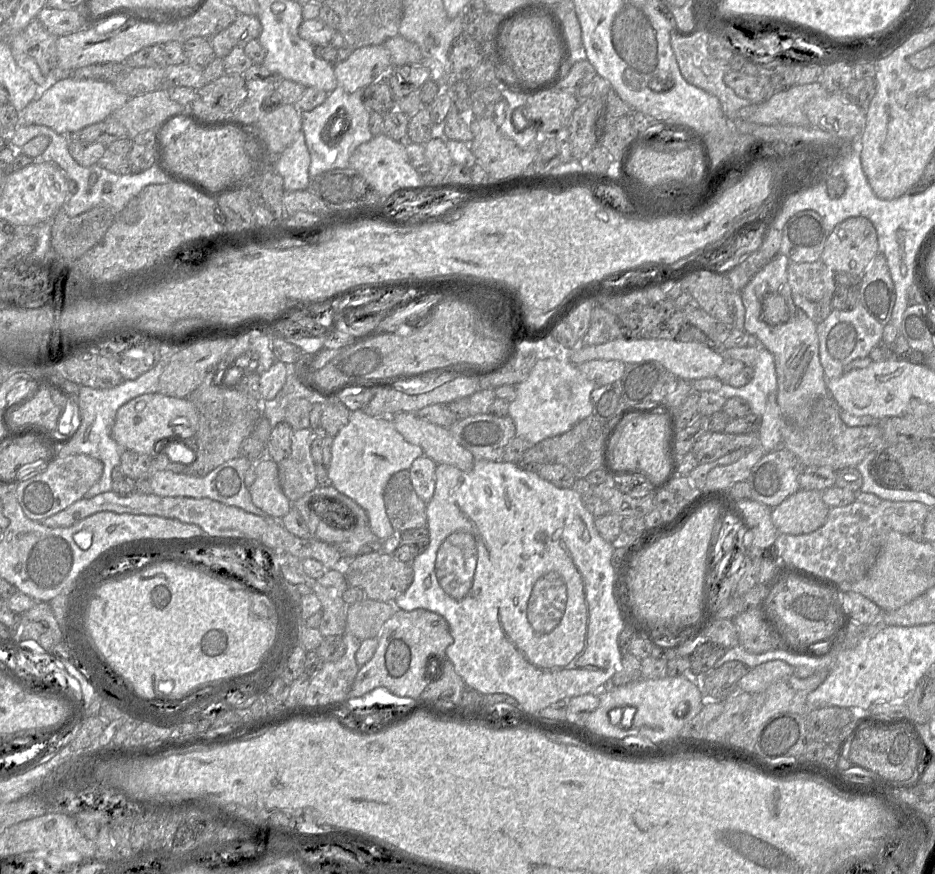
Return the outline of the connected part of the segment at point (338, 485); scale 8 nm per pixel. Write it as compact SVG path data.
M351 411L348 422L334 436L328 476L332 486L365 510L375 536L386 540L396 535L384 504L386 484L398 471L409 470L414 460L422 455L423 449L408 442L394 427L391 417Z

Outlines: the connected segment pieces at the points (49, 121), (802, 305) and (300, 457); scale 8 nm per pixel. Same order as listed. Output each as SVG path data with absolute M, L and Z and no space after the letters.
M73 76L61 78L45 90L38 100L31 101L22 112L18 112L18 126L43 125L60 135L70 135L105 120L129 99L113 83L77 79Z
M820 259L815 262L790 262L787 276L795 305L816 324L823 322L833 310L834 271Z
M310 427L293 430L291 452L278 462L280 485L291 502L318 486L315 462L311 455L311 445L317 437Z

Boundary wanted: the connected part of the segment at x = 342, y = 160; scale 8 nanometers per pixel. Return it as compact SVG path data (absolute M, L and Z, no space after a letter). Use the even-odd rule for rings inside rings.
M339 85L322 104L301 112L302 131L311 158L310 178L331 169L349 167L354 150L373 137L369 127L370 112L363 102L363 90L349 93Z

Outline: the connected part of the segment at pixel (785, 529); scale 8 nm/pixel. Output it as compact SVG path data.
M800 489L772 509L771 519L779 534L803 535L809 534L819 529L826 522L829 510L830 508L824 503L822 499L822 492L817 490Z

